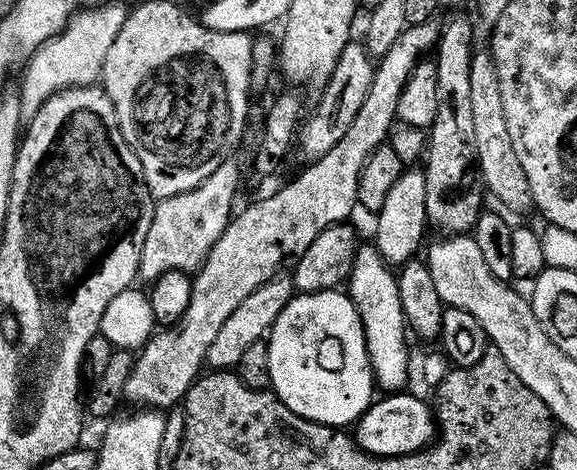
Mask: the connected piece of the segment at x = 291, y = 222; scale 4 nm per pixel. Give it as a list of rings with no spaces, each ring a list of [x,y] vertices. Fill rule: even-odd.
[[[434,19],[407,25],[396,39],[396,43],[388,47],[383,57],[377,58],[368,95],[364,95],[360,111],[356,111],[356,117],[352,119],[352,123],[348,123],[348,131],[344,131],[341,139],[331,149],[324,151],[324,155],[309,162],[305,166],[307,169],[300,170],[283,189],[276,190],[271,197],[266,197],[263,201],[252,202],[247,209],[237,210],[236,216],[226,224],[220,239],[216,239],[216,243],[202,260],[202,266],[193,274],[190,283],[190,302],[184,315],[180,315],[175,325],[159,328],[135,356],[132,375],[128,375],[126,384],[124,397],[127,402],[139,401],[139,406],[153,407],[159,411],[177,406],[185,398],[190,384],[198,380],[200,370],[206,362],[208,347],[212,347],[212,342],[216,340],[216,331],[220,331],[224,319],[228,319],[228,315],[232,315],[232,311],[236,311],[236,307],[240,307],[240,303],[248,299],[248,295],[252,295],[256,287],[271,281],[281,270],[278,268],[289,257],[290,261],[302,254],[316,239],[316,235],[320,235],[325,228],[347,220],[346,216],[358,205],[358,175],[372,151],[376,151],[379,145],[389,138],[391,128],[396,121],[394,115],[396,99],[400,97],[400,91],[408,81],[408,75],[414,66],[437,46],[439,28],[439,22]]]

